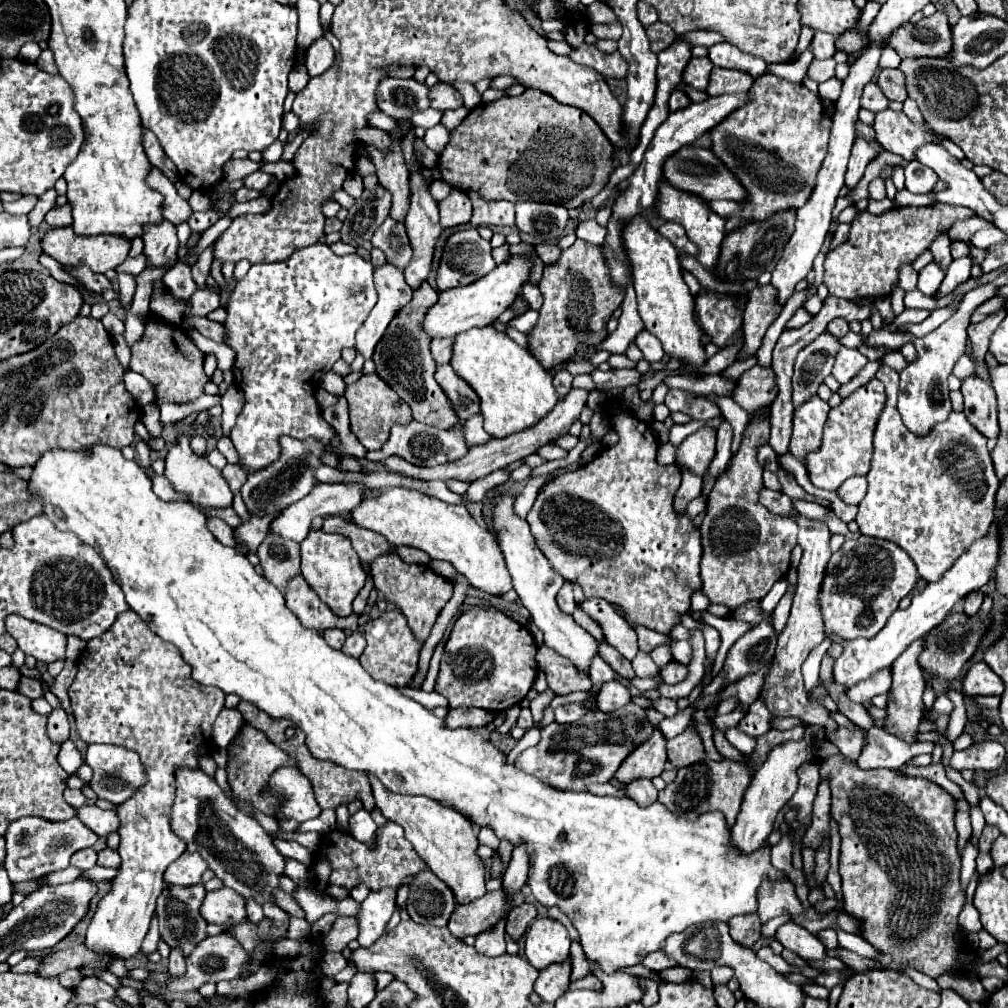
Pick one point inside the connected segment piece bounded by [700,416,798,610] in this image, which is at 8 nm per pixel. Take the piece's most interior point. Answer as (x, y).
(745, 548)

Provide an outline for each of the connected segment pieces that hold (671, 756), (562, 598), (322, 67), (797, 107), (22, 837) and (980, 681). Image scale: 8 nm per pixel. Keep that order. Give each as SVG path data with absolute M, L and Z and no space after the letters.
M690 724L682 734L676 738L668 740L668 760L672 760L674 766L684 768L694 762L704 760L704 746L702 746L702 736L694 724Z
M566 582L562 586L562 590L558 592L558 598L556 600L558 600L558 606L560 606L562 612L566 612L566 614L572 614L574 612L576 602L574 602L574 596L572 596L572 584L570 582Z
M326 38L314 40L310 48L306 50L306 68L310 76L318 76L326 72L334 62L334 48Z
M774 74L758 76L748 90L746 106L740 106L732 114L728 114L712 130L712 152L722 158L724 164L740 176L740 180L746 182L746 188L750 192L750 200L744 204L744 212L726 218L726 232L740 228L748 220L766 220L776 210L804 206L814 188L816 172L820 170L820 164L828 152L828 136L830 118L824 114L820 98L814 92L810 92L804 84L792 84Z
M26 816L10 822L6 830L6 870L10 882L24 882L32 878L40 878L42 874L64 870L70 864L70 856L82 848L90 848L96 844L98 836L86 828L78 818L70 818L64 822L50 822L38 816Z
M984 662L972 664L962 686L968 696L1002 696L1004 692L1004 682Z

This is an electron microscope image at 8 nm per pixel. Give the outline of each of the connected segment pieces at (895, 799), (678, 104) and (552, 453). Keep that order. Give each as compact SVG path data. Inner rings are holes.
M830 756L830 758L826 758L826 760L822 760L822 764L820 764L820 774L822 774L822 778L830 778L830 788L832 788L832 808L830 808L830 814L838 820L838 824L840 824L840 836L842 836L842 848L840 848L840 876L842 876L842 892L844 892L844 910L850 914L850 916L854 916L854 918L860 918L860 920L864 920L864 940L868 940L872 946L876 946L876 948L880 948L882 952L884 952L884 956L882 958L878 958L878 962L882 962L884 966L888 966L888 964L906 964L906 966L914 966L916 970L920 970L920 972L924 972L924 974L928 974L930 978L936 978L936 976L940 976L940 974L944 974L944 972L948 972L950 968L958 968L960 970L960 966L956 964L956 952L958 950L962 950L962 944L960 942L956 942L952 936L954 936L954 930L956 930L956 926L958 926L958 922L956 922L956 916L960 914L960 910L962 910L962 904L964 904L964 892L960 890L960 869L961 869L961 858L956 852L956 842L958 838L958 834L955 828L955 800L946 792L946 790L942 790L942 788L930 788L930 786L926 786L926 784L932 784L932 782L926 782L924 778L906 778L906 776L896 776L892 770L886 770L886 768L878 768L878 770L860 770L856 764L846 764L844 760L842 760L842 756Z
M680 82L680 84L672 90L672 94L670 94L668 108L670 108L670 112L674 112L674 110L686 108L686 106L690 106L690 98L686 96L686 84L684 84L684 82Z
M544 444L542 448L538 448L538 456L542 456L544 460L558 460L558 458L566 458L568 452L556 444Z

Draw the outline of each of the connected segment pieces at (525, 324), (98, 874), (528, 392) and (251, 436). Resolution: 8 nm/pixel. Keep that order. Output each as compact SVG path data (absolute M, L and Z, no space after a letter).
M530 310L530 312L522 314L522 316L512 318L508 324L512 324L512 328L516 328L516 330L528 334L528 332L536 326L536 322L538 322L538 312L536 312L536 310Z
M94 866L86 872L82 872L82 876L78 876L78 880L88 880L88 882L98 882L98 880L112 880L116 876L116 870L110 870L110 868L100 868L100 866Z
M494 326L458 334L454 338L450 366L480 396L484 430L494 438L504 438L534 426L558 402L548 370L528 350L520 348L508 334L498 332Z
M310 244L298 248L288 260L270 264L252 264L248 274L236 282L226 316L228 344L238 352L234 362L234 380L246 396L246 404L230 430L230 440L238 452L240 468L260 470L274 462L280 454L278 438L322 438L324 444L332 438L332 428L322 422L320 408L314 400L314 392L320 386L322 376L340 358L342 348L354 346L356 330L366 320L368 312L376 304L374 290L374 266L358 254L336 256L326 244Z

